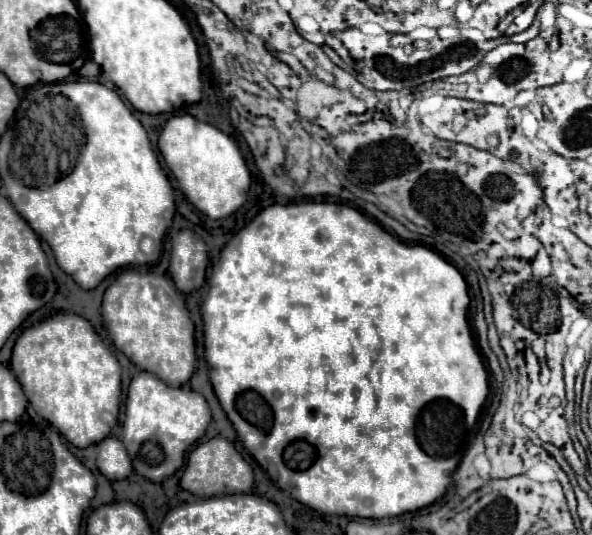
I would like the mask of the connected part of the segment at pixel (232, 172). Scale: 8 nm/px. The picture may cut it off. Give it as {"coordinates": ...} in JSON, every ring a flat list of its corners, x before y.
{"coordinates":[[174,115,164,125,158,149,168,169,178,179,178,187,188,201,208,215,210,219,222,219,236,213,246,202,250,189,250,172,235,139,204,123,192,115]]}

